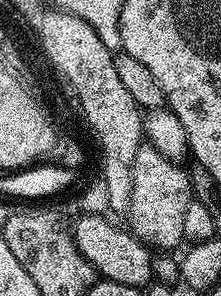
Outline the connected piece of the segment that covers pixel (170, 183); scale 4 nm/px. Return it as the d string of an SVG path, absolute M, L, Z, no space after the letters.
M146 141L140 143L133 161L133 197L125 212L126 218L131 218L129 230L148 248L163 253L174 252L174 247L184 242L185 209L189 209L193 198L191 179L179 167L176 160L165 157Z

